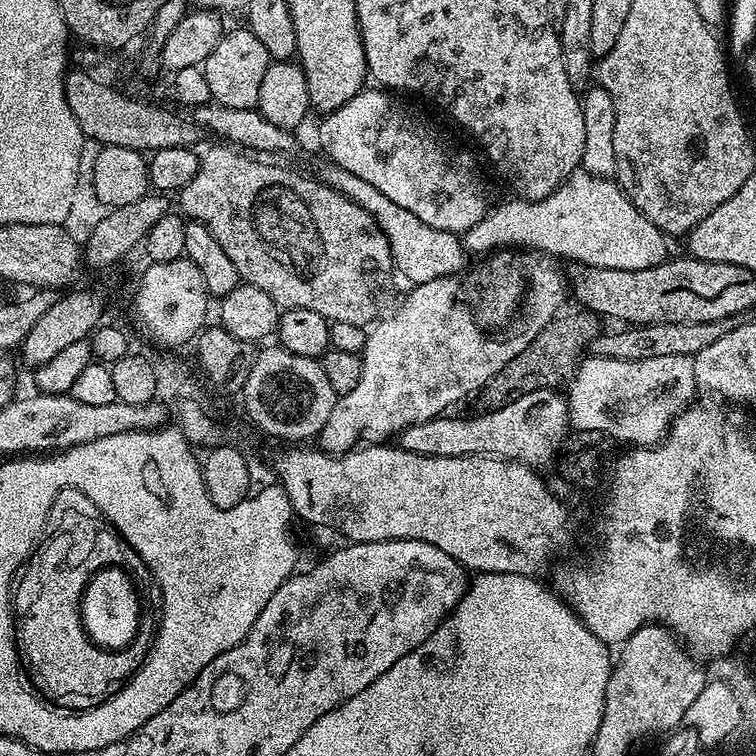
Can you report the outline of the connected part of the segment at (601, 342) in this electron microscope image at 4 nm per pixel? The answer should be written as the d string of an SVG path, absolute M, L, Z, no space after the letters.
M727 316L714 322L658 322L639 326L621 327L621 332L601 331L592 339L591 355L619 360L641 360L642 358L666 358L666 354L682 354L695 358L713 342L718 342L722 334L730 334L742 323L740 316Z

